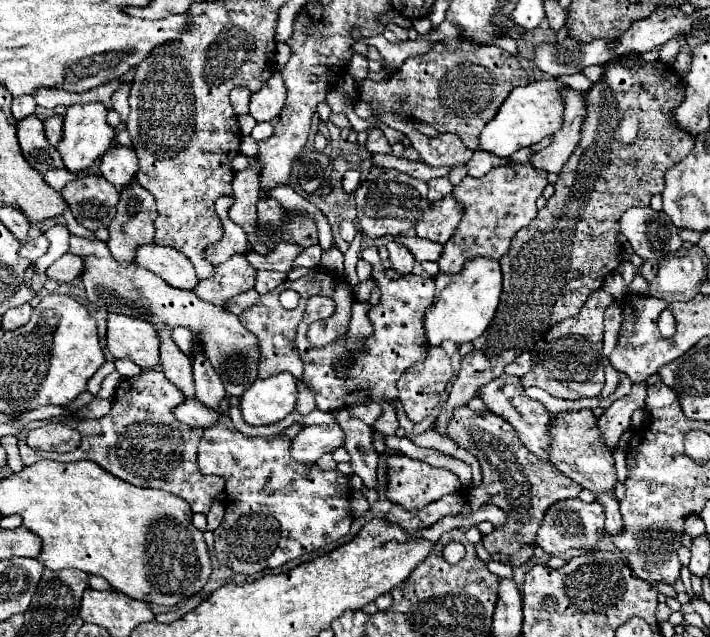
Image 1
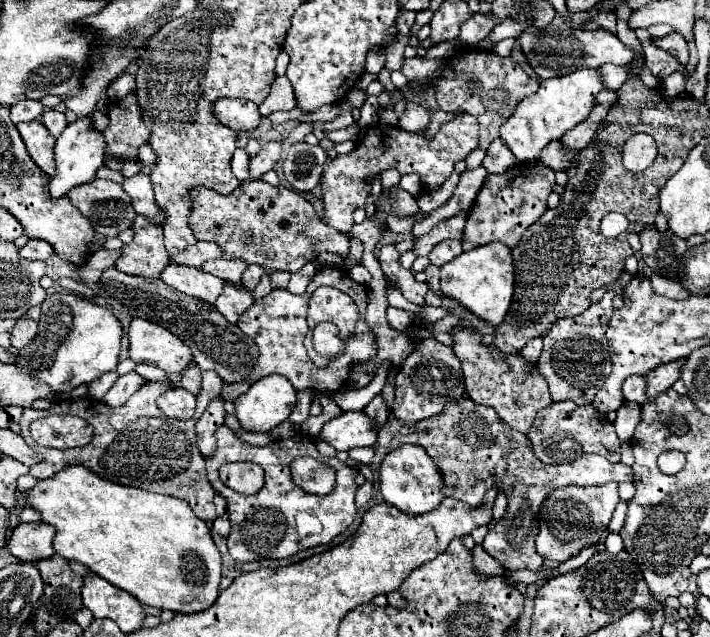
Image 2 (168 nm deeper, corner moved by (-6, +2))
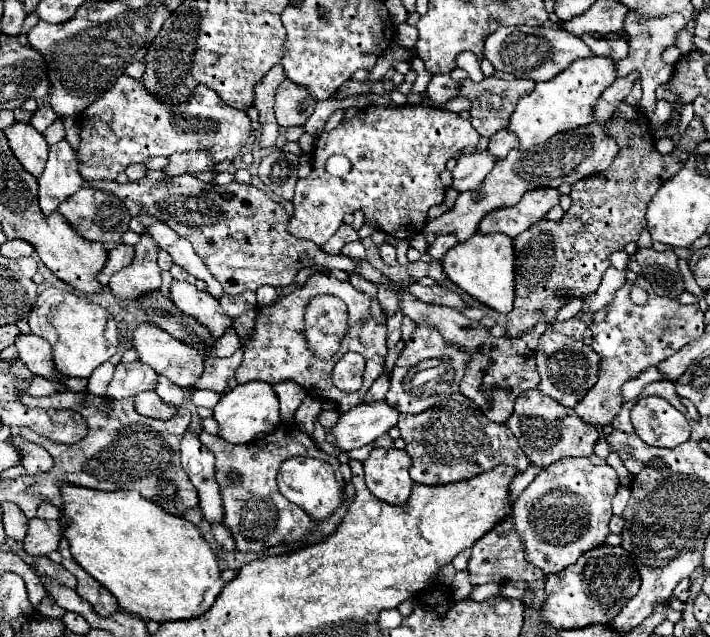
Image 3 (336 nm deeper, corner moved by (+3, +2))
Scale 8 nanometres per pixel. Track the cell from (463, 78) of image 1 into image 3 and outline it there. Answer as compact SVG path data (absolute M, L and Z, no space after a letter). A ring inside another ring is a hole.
M484 78L480 84L472 82L472 80L462 80L462 90L460 96L468 96L472 100L472 108L470 108L470 122L476 128L476 132L480 136L490 138L492 134L496 134L498 130L508 126L508 120L518 104L518 100L526 94L530 94L534 90L534 82L532 80L500 80L500 78Z

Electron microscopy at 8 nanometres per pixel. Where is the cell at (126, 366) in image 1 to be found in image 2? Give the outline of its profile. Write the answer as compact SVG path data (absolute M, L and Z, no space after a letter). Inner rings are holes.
M135 366L135 372L139 376L143 376L145 380L157 380L157 382L167 380L167 374L161 368L155 368L155 366Z

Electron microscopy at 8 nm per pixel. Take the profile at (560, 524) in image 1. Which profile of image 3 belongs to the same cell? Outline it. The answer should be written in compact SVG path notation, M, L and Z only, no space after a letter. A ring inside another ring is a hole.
M596 454L588 458L562 458L552 466L544 468L512 504L514 528L520 534L520 540L524 544L526 560L536 568L540 568L544 574L556 574L572 566L584 552L602 546L606 536L610 534L608 522L612 516L612 498L618 486L620 480L616 470Z

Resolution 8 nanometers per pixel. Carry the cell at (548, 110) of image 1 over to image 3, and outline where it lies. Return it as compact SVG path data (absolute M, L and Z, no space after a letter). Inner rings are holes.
M590 56L590 58L582 58L582 60L576 60L568 66L568 70L562 70L556 78L548 80L548 82L538 82L534 92L520 98L512 118L510 118L510 124L508 124L508 130L512 130L518 140L520 140L520 150L528 150L530 146L534 144L544 144L548 138L552 138L554 134L558 132L564 132L564 130L572 130L572 128L578 128L578 126L586 126L594 120L594 106L600 98L600 94L612 86L612 82L616 80L616 62L612 58L606 58L606 56Z

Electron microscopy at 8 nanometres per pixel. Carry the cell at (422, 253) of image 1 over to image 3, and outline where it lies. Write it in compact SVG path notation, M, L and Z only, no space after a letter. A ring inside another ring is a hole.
M442 234L442 236L438 236L438 238L432 242L432 246L428 248L428 254L430 254L434 260L438 260L438 258L442 258L452 246L456 246L456 244L458 244L458 240L456 240L454 234Z

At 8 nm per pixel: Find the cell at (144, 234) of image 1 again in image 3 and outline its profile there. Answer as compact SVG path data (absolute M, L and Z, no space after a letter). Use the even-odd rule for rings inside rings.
M142 234L140 242L136 244L136 258L132 260L132 266L126 266L124 270L116 272L108 284L110 292L120 304L126 306L136 298L160 288L162 278L160 268L156 264L156 254L158 246L152 236Z

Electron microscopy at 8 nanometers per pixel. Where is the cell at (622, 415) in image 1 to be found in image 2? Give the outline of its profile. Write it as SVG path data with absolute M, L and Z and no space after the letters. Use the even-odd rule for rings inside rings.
M669 362L669 364L661 364L655 370L651 370L649 374L645 374L647 400L653 400L653 398L657 398L657 394L669 390L673 386L673 382L679 378L681 366L683 366L683 362Z

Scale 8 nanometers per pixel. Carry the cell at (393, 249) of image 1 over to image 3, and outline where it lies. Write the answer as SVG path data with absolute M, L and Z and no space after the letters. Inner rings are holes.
M592 122L588 126L580 126L576 130L556 134L544 146L532 146L530 150L510 150L510 154L502 160L494 162L494 168L484 178L480 188L470 192L460 192L456 204L444 212L436 220L428 220L424 226L424 234L438 232L448 234L454 232L460 242L468 240L476 230L480 220L498 208L508 208L520 202L520 198L536 188L558 188L560 184L576 184L582 178L598 176L608 170L618 154L618 144L606 134L604 122Z

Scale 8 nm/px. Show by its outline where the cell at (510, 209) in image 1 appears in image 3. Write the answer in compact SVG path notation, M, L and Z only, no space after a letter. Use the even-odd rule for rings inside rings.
M554 188L548 190L532 190L524 194L524 198L510 208L496 210L486 214L480 222L480 232L502 232L510 238L516 238L524 230L528 230L538 220L544 220L548 210L554 208L560 200L560 192Z

